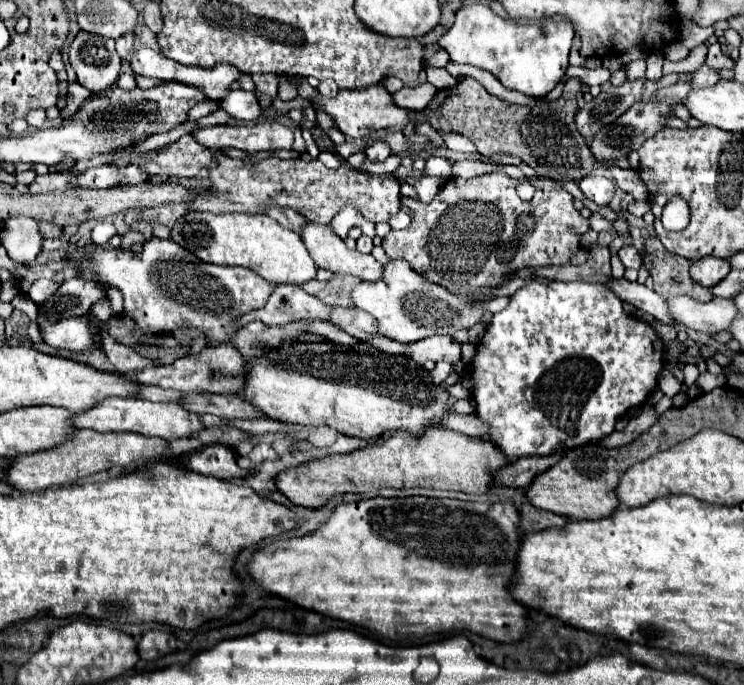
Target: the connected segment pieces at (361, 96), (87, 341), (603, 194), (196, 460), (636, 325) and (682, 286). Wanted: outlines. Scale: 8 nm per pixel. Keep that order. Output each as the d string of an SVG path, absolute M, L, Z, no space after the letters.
M381 83L361 87L361 89L343 89L337 93L335 99L325 99L325 97L317 95L313 99L313 107L321 107L325 113L329 113L335 119L341 133L347 137L353 137L353 139L367 137L371 129L377 131L377 129L385 129L385 127L403 127L411 121L409 111L397 107L391 99L391 93Z
M37 317L41 337L47 345L69 349L69 351L87 351L93 349L93 333L89 331L83 319L63 319L61 327L47 327L47 321Z
M587 175L585 179L579 181L579 189L587 199L595 201L597 205L609 205L609 201L615 195L613 181L601 175Z
M221 445L203 447L203 451L191 453L187 467L201 475L205 473L217 479L243 479L251 475L249 469L241 469L235 463L235 451L231 451L229 447L221 447Z
M539 281L525 283L515 295L511 295L509 305L493 315L493 321L489 323L481 343L477 345L477 355L473 363L469 365L469 375L475 379L473 387L473 401L477 405L477 415L491 425L489 439L505 453L509 461L517 461L519 457L533 457L533 455L551 455L563 449L573 449L591 441L599 441L613 433L615 421L631 407L637 407L647 401L651 391L657 387L657 377L663 367L663 341L657 337L651 325L643 323L637 317L631 317L623 311L621 299L605 289L605 285L597 283L585 283L585 281L573 281L573 283L559 283L551 281L547 285Z
M649 237L645 243L643 265L647 267L647 271L651 269L651 277L653 277L653 285L655 285L653 289L665 299L675 297L675 295L689 295L701 303L713 299L713 295L709 293L707 287L693 283L693 279L689 277L691 261L669 253L653 237Z

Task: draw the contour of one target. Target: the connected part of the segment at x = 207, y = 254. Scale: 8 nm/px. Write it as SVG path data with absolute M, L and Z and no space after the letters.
M189 211L173 225L171 239L181 247L193 251L201 261L213 265L239 265L247 267L269 283L305 283L315 279L315 263L303 245L299 233L281 227L267 215L245 213L201 213Z

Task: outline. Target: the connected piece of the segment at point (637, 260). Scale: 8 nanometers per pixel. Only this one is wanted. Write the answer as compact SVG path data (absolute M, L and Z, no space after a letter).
M623 247L619 249L619 259L625 267L633 267L633 269L639 269L641 267L641 255L635 247Z

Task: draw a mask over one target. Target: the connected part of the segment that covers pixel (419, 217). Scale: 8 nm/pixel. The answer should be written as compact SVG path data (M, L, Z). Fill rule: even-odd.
M487 173L487 175L481 175L481 177L473 177L473 179L457 179L457 177L451 177L451 179L447 179L447 181L443 183L441 191L435 195L435 199L433 199L431 203L421 203L421 201L415 201L415 199L411 199L411 197L401 197L401 205L405 205L405 207L411 209L413 221L411 221L411 225L409 225L407 229L403 229L403 231L391 231L391 233L383 239L383 249L385 249L385 253L389 255L389 259L397 259L397 257L407 259L407 263L411 265L413 271L417 271L419 275L427 277L427 279L433 281L433 283L439 283L441 287L449 289L451 293L453 293L453 291L459 291L459 293L455 293L455 295L459 295L461 299L465 299L465 301L469 301L469 303L487 301L487 299L483 297L483 295L487 295L487 293L483 293L483 291L489 291L489 289L495 289L495 287L503 285L503 281L505 281L513 271L517 271L517 269L523 269L523 267L543 267L543 265L567 265L567 263L571 261L571 255L579 249L579 239L581 239L581 235L589 229L589 221L583 219L581 213L573 207L573 197L571 197L571 193L567 193L567 191L563 189L561 183L557 183L557 181L553 181L553 179L543 179L543 177L539 177L539 189L537 189L537 193L535 193L535 197L533 197L531 201L521 201L521 199L519 199L519 195L515 193L517 183L519 183L517 179L513 179L513 177L509 177L509 175L505 175L505 173Z

